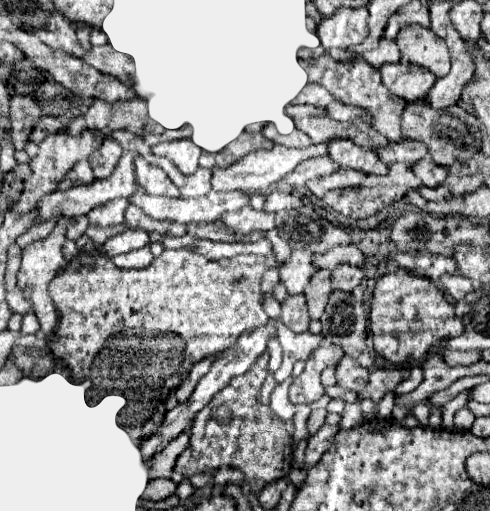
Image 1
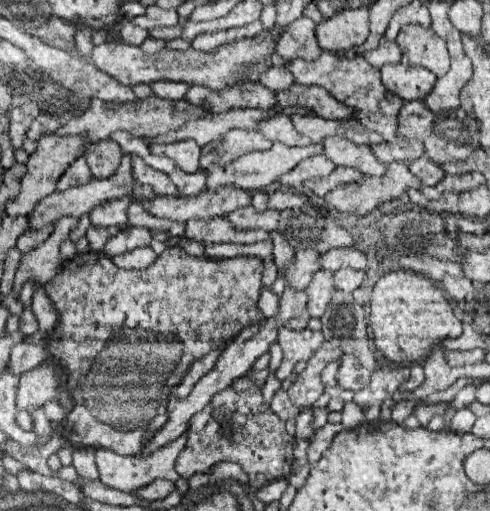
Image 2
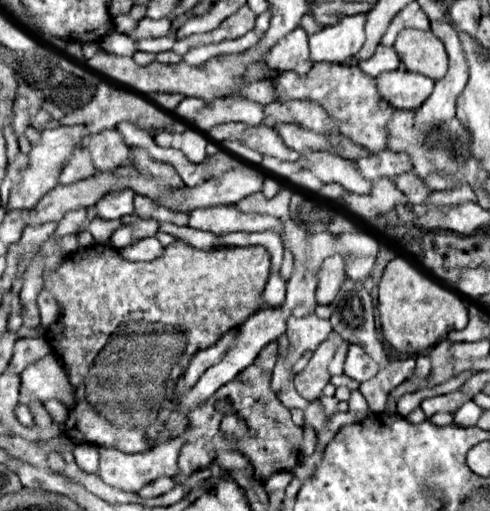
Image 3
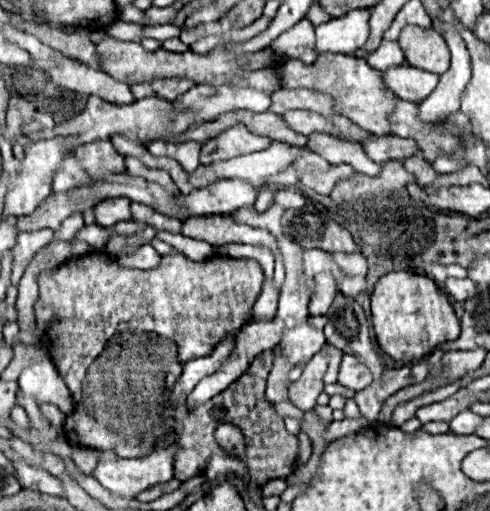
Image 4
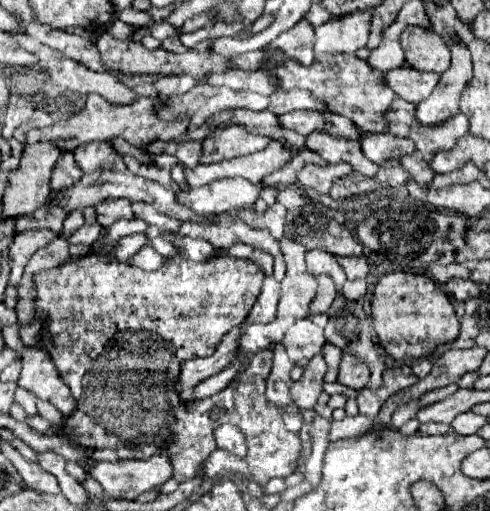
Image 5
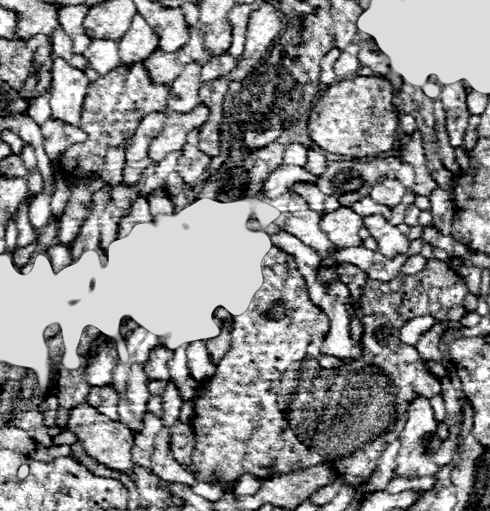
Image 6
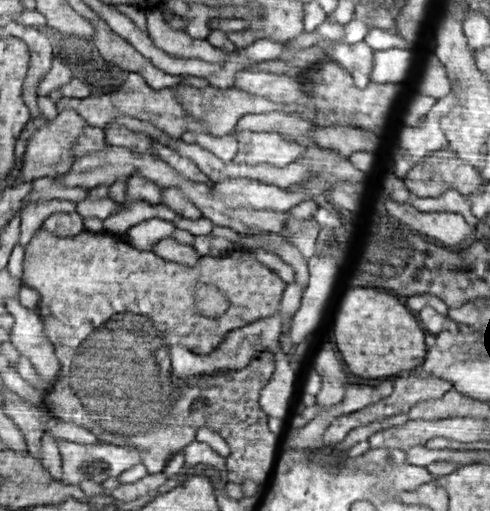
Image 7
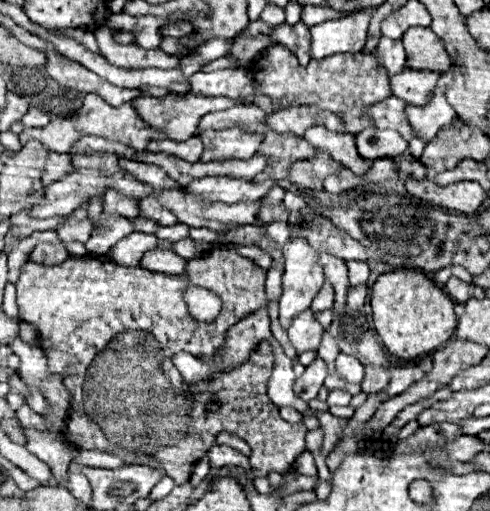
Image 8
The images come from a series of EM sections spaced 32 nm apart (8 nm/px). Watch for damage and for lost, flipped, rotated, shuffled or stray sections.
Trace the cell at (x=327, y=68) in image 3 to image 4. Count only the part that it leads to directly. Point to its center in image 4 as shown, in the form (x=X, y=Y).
(x=357, y=91)

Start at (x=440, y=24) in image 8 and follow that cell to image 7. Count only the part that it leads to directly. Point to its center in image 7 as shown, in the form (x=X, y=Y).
(x=477, y=102)

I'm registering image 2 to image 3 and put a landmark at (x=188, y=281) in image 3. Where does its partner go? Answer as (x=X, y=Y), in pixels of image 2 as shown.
(x=182, y=291)

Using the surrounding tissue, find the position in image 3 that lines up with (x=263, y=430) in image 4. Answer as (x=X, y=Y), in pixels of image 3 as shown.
(x=269, y=421)

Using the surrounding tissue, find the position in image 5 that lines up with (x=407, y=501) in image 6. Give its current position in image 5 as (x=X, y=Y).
(x=66, y=489)

